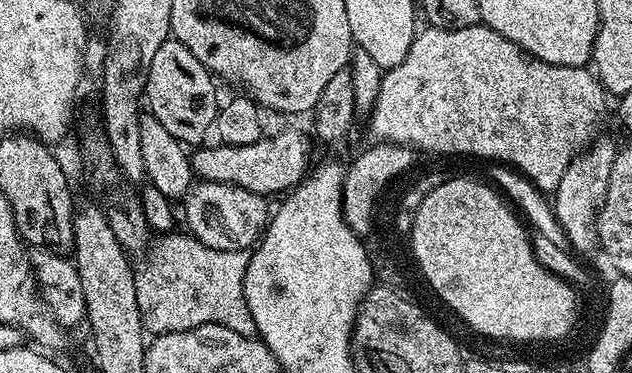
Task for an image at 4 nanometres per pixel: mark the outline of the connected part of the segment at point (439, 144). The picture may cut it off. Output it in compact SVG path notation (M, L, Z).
M480 22L464 28L432 28L430 26L416 31L415 40L409 48L408 56L400 65L386 69L383 73L381 90L377 94L375 109L369 113L371 120L371 132L374 139L388 144L405 144L412 149L423 152L452 152L455 156L484 156L490 162L498 162L500 165L510 166L518 170L544 194L554 193L557 186L561 186L561 178L565 170L569 170L571 163L586 151L596 137L595 124L603 120L607 112L607 104L603 101L605 89L599 83L599 77L590 67L574 68L573 66L553 66L549 62L541 62L536 56L522 52L520 48L503 37L495 29L488 28Z

